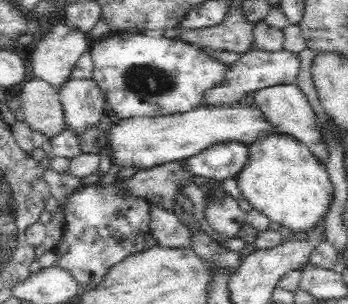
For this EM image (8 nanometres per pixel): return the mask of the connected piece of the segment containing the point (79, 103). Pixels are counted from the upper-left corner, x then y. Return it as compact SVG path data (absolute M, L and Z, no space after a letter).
M69 79L57 91L64 113L64 130L77 136L88 128L100 126L99 120L108 107L95 79Z

